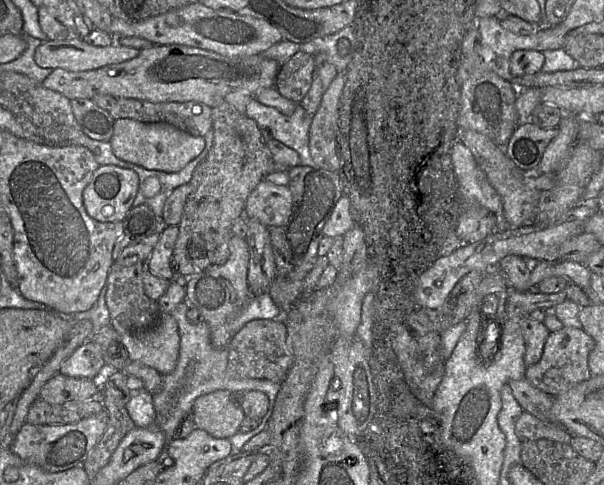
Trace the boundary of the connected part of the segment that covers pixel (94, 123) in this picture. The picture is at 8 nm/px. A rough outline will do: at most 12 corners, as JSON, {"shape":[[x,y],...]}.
{"shape":[[70,100],[81,131],[109,142],[114,119],[93,100]]}

